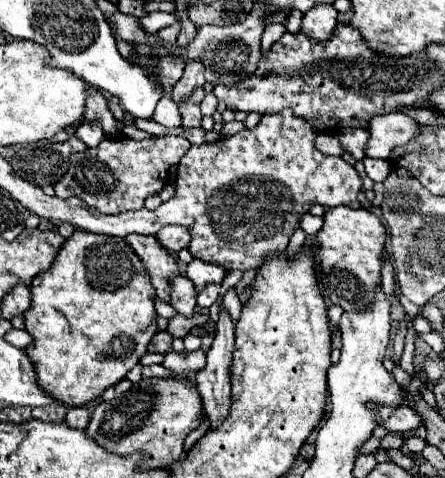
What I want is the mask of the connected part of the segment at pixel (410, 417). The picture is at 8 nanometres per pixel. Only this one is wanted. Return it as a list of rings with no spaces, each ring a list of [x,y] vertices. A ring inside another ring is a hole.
[[[402,405],[400,409],[396,409],[396,413],[392,413],[392,419],[384,421],[384,427],[394,433],[408,433],[424,427],[424,421],[418,411]]]

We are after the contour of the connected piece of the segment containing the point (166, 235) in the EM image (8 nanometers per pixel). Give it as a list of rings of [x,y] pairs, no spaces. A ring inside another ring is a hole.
[[[180,225],[178,227],[164,227],[164,229],[160,229],[160,233],[156,233],[156,237],[168,251],[178,253],[178,251],[186,249],[190,239],[192,239],[192,235],[188,231],[190,229],[180,227]]]

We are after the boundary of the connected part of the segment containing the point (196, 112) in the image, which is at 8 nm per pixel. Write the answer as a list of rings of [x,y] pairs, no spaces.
[[[196,89],[190,99],[186,101],[186,105],[180,107],[180,113],[182,113],[182,125],[184,127],[200,127],[200,121],[202,121],[202,113],[200,113],[200,101],[204,99],[204,91],[202,89]]]

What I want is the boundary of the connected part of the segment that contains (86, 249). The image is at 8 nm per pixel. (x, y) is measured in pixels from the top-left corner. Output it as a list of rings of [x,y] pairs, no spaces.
[[[74,231],[74,235],[70,239],[64,241],[58,257],[54,259],[54,263],[50,265],[48,271],[38,273],[30,285],[32,291],[32,305],[30,309],[24,313],[24,323],[26,323],[26,331],[34,337],[34,345],[32,349],[26,349],[26,353],[30,353],[28,357],[32,357],[32,363],[36,365],[36,373],[40,377],[40,383],[44,385],[44,389],[48,389],[48,393],[52,393],[52,397],[60,397],[60,401],[64,401],[70,407],[80,407],[96,397],[100,397],[108,387],[120,383],[126,373],[138,365],[140,357],[146,353],[148,343],[152,341],[152,337],[158,333],[158,313],[156,313],[156,289],[152,287],[150,275],[144,267],[144,263],[140,261],[140,257],[132,251],[132,247],[128,245],[126,239],[122,237],[110,237],[110,235],[94,235],[94,233],[84,233],[84,231]]]

